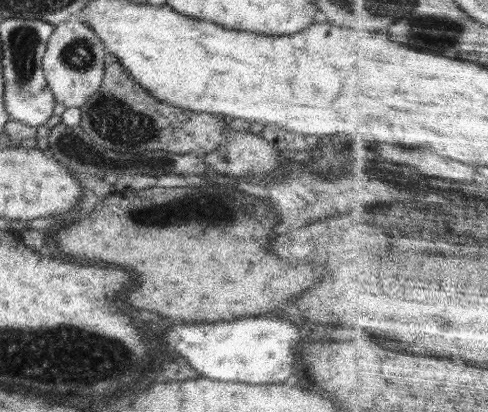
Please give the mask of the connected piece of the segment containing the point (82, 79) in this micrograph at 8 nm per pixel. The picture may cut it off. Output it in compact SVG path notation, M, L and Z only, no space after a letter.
M73 18L58 26L52 32L43 55L43 74L55 102L66 107L80 107L95 95L102 85L107 53L105 45L87 23Z

